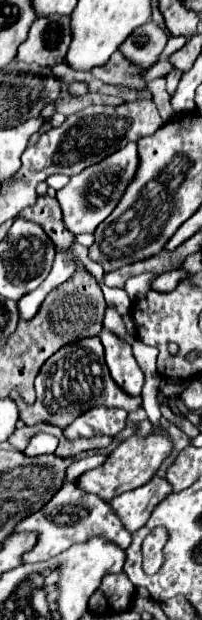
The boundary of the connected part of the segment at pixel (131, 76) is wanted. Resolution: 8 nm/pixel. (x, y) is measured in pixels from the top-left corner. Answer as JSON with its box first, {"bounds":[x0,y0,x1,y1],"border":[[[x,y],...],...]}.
{"bounds":[91,50,145,90],"border":[[[119,50],[109,58],[105,66],[91,68],[91,74],[99,78],[101,82],[117,86],[117,88],[131,88],[131,90],[143,90],[145,86],[143,72],[145,68],[127,60]]]}

